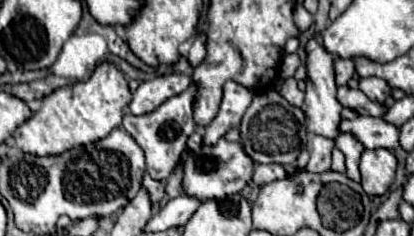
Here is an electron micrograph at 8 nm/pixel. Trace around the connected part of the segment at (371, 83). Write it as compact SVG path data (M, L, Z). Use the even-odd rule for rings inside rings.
M361 78L359 80L359 90L363 90L371 100L385 102L391 96L391 86L383 78Z

